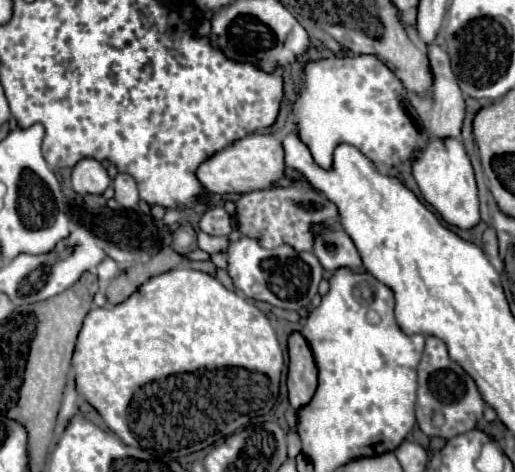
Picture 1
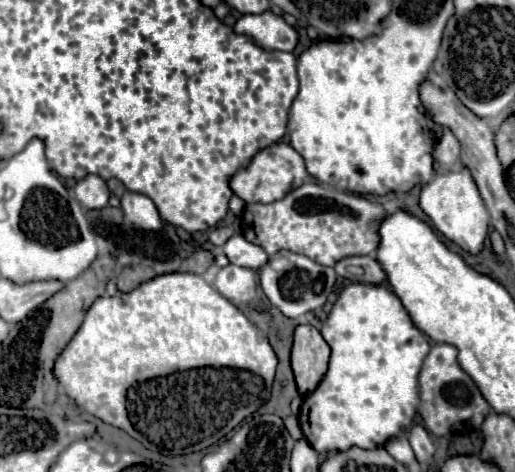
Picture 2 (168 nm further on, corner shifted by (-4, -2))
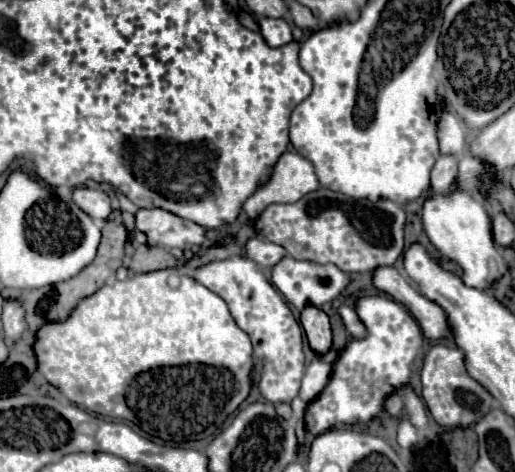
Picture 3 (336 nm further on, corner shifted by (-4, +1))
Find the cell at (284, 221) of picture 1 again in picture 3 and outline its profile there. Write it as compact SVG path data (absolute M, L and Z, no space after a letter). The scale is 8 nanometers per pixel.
M316 189L296 203L268 205L256 219L258 237L282 245L302 261L334 263L346 273L370 273L380 265L392 265L404 251L406 213L388 199L352 199L330 189Z

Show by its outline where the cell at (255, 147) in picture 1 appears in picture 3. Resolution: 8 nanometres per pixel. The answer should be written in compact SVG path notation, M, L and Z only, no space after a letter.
M296 151L282 153L268 175L268 181L258 185L258 189L246 199L242 209L250 219L256 219L264 211L264 207L272 203L298 201L304 193L318 189L318 179L312 169L312 163Z

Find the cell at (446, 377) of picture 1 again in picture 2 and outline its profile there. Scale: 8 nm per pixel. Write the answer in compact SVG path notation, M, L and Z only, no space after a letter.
M434 344L420 370L420 416L424 426L434 436L448 436L452 432L478 430L490 412L490 404L484 400L472 378L458 366L458 350L450 344Z

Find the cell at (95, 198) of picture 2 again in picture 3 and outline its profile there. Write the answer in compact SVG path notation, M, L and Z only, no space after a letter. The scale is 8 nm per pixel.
M78 187L78 189L74 189L74 201L84 213L88 213L94 219L106 219L112 211L110 199L102 189Z

